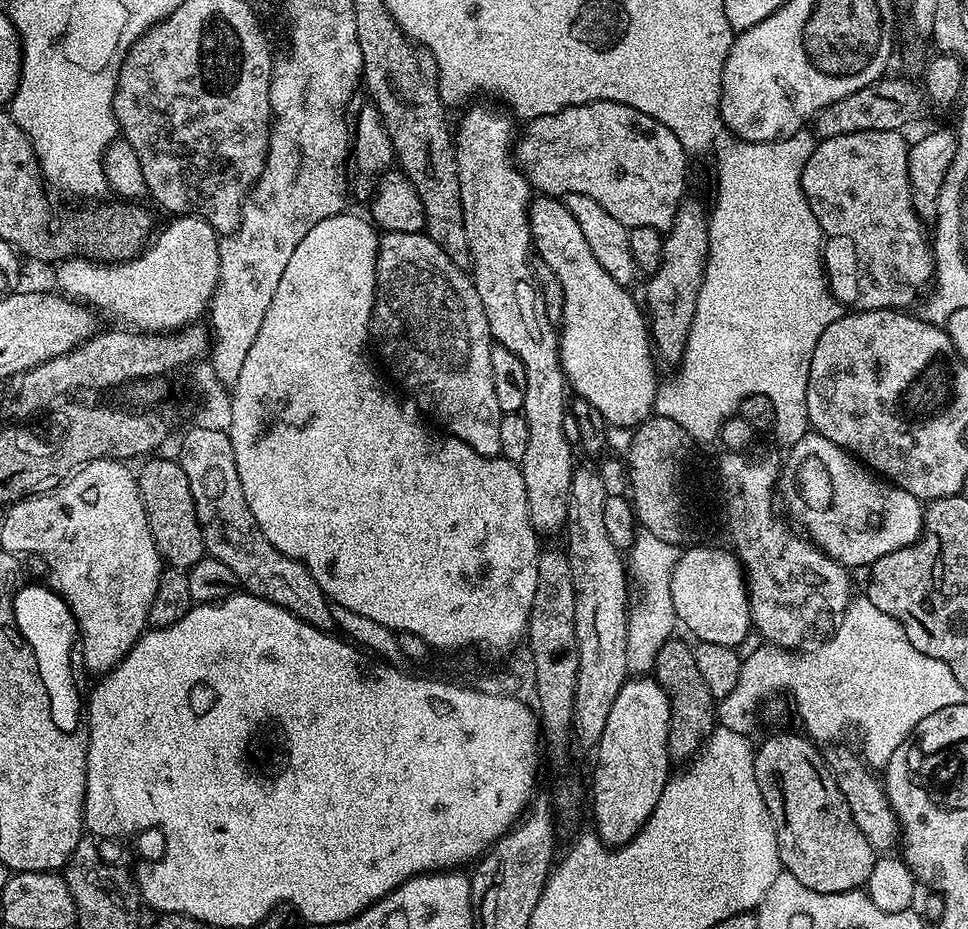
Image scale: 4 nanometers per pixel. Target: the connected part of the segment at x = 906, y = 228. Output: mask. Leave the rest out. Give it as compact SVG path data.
M897 130L894 132L855 132L854 134L842 134L838 138L820 140L815 150L810 154L810 162L802 170L802 194L806 194L806 202L818 222L821 233L832 240L848 240L848 244L853 248L852 264L844 264L841 268L831 269L830 272L830 291L841 305L847 306L852 310L863 310L869 312L875 308L895 308L899 309L904 300L904 296L912 296L916 288L920 288L924 283L931 281L934 276L934 248L924 237L926 225L920 220L911 200L911 184L908 181L907 160L909 151L909 141L904 141L905 133Z

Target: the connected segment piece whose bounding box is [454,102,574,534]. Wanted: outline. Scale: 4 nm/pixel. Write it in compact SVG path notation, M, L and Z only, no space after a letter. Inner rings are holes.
M492 102L476 104L460 120L460 129L454 132L454 147L458 162L458 186L462 198L462 218L466 222L468 253L472 255L471 275L482 298L482 310L486 314L488 329L493 341L499 347L510 350L518 356L522 366L526 366L526 402L524 417L530 426L530 443L526 458L519 462L520 473L526 482L526 498L530 506L530 518L537 533L559 533L566 524L568 491L572 481L572 452L574 445L566 440L562 432L562 420L566 413L566 381L560 365L560 346L557 329L550 322L544 305L544 293L536 283L534 271L534 249L528 225L528 210L534 199L534 189L527 178L520 173L514 159L513 117L503 107Z

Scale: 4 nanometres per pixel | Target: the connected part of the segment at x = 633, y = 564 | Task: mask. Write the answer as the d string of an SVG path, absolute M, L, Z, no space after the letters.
M639 529L633 535L632 547L628 550L628 572L633 583L642 590L642 602L629 611L626 664L629 675L644 676L655 669L658 650L668 639L673 637L674 626L677 627L676 611L670 595L670 578L677 564L679 547L665 543L646 529Z

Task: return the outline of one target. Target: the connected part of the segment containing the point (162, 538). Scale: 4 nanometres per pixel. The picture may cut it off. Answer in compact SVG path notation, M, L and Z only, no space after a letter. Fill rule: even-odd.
M153 455L145 459L136 476L140 488L142 506L146 510L146 522L154 538L160 559L172 568L187 570L205 559L204 539L198 526L194 510L194 498L190 494L190 482L186 482L186 473L182 471L179 459L167 460L164 456Z

